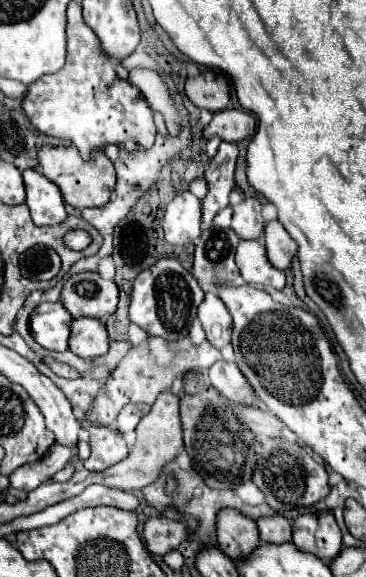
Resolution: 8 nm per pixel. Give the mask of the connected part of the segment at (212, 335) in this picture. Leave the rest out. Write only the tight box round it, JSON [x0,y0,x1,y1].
[198,292,232,348]

